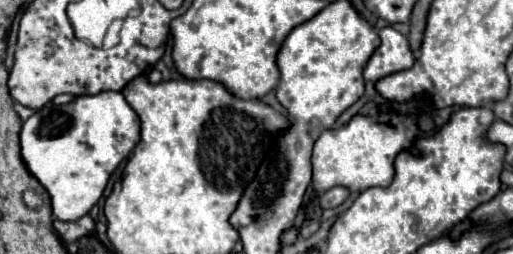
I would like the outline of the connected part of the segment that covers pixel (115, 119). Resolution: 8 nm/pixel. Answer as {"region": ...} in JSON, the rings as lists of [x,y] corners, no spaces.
{"region":[[[118,91],[80,95],[66,105],[48,103],[20,131],[22,159],[50,193],[54,217],[62,221],[76,221],[98,203],[110,175],[134,151],[138,141],[138,115]]]}

